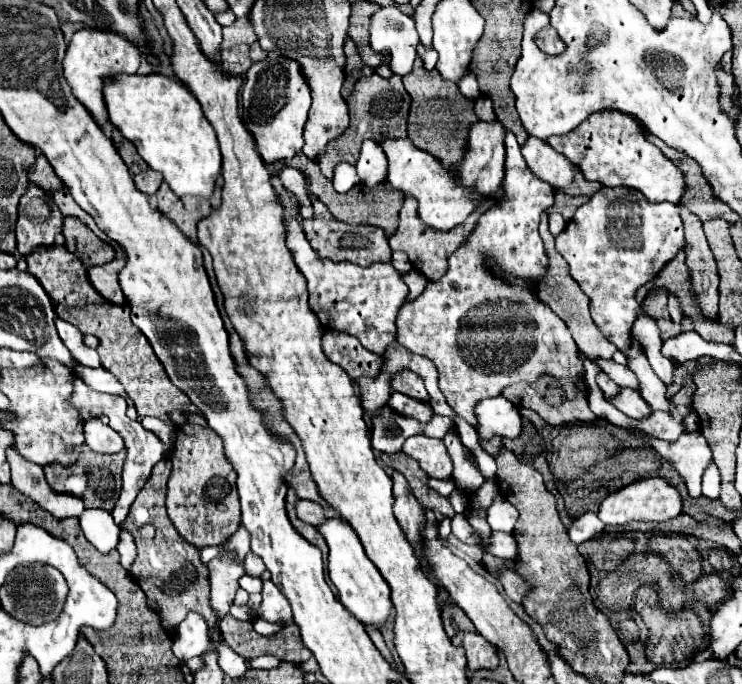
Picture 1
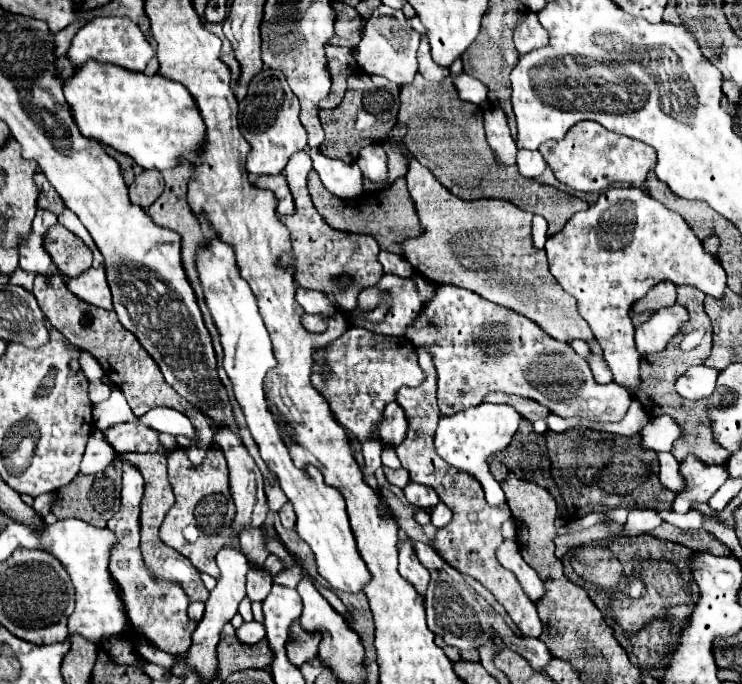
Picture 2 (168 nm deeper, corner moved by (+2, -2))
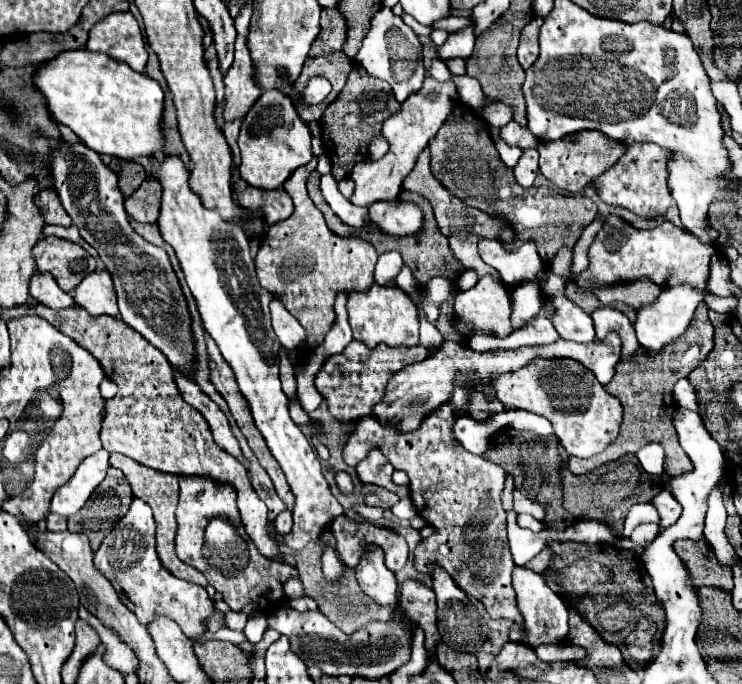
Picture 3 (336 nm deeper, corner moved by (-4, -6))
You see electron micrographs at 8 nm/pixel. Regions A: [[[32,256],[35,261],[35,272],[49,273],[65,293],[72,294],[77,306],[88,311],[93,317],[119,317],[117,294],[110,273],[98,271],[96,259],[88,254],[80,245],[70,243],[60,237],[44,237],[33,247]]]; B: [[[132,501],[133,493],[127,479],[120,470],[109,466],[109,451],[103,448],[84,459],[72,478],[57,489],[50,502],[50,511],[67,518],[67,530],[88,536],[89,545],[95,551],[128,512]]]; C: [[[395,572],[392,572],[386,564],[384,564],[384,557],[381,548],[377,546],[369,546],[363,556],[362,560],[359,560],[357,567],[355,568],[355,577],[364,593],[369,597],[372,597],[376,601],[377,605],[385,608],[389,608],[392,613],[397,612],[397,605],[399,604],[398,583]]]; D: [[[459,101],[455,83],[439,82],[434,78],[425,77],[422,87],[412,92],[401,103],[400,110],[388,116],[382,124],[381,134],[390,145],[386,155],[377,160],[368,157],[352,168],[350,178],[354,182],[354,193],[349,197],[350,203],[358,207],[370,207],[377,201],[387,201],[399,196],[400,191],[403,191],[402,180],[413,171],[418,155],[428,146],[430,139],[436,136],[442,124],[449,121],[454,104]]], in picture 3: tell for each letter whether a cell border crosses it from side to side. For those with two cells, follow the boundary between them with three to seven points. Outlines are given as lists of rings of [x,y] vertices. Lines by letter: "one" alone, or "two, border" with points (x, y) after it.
A: two, border (96, 270), (91, 271), (73, 289), (72, 293)
B: two, border (109, 466), (105, 476), (93, 490), (84, 505), (67, 518)
C: one
D: one

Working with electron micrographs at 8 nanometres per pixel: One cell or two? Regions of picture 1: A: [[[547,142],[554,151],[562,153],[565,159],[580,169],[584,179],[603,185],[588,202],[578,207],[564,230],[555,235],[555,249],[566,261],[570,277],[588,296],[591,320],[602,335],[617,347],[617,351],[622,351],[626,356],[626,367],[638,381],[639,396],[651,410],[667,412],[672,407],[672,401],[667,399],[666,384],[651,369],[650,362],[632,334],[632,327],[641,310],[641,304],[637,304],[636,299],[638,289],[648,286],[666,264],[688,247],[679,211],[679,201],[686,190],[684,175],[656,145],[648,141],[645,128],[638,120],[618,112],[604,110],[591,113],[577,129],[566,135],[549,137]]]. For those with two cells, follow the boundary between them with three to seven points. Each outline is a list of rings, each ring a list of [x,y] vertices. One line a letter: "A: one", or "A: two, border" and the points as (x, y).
A: two, border (602, 186), (622, 185), (631, 187), (640, 191), (650, 201), (668, 201), (678, 204)

